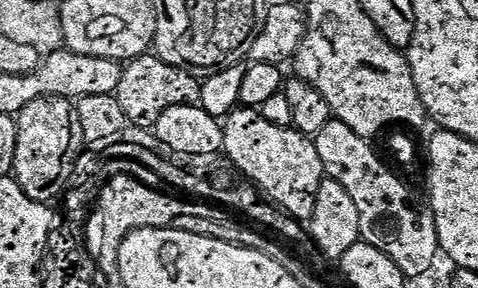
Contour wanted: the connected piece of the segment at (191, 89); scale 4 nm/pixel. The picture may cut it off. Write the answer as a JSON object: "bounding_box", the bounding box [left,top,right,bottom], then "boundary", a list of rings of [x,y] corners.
{"bounding_box":[115,54,202,129],"boundary":[[[146,54],[124,65],[115,95],[119,106],[123,106],[123,114],[127,114],[134,129],[152,129],[159,118],[163,118],[164,112],[171,110],[171,106],[200,105],[202,81],[196,79],[198,77],[186,68],[171,66],[156,54]]]}

